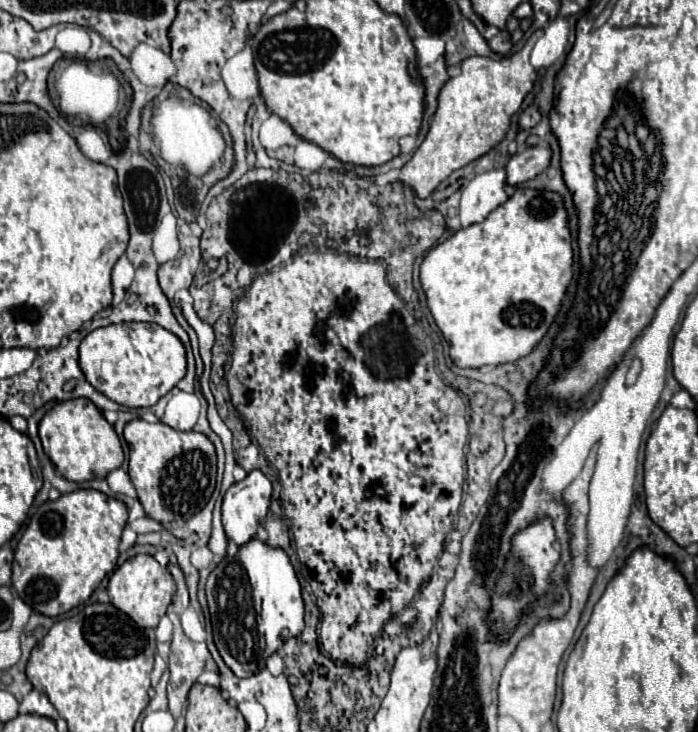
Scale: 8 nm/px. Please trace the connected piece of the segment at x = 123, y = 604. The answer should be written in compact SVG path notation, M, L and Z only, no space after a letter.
M137 554L135 558L129 558L123 562L109 578L107 584L109 600L115 608L123 610L131 620L135 620L143 628L157 628L161 616L165 614L167 606L171 604L171 598L175 594L175 580L169 574L165 566L161 566L153 556L149 554Z

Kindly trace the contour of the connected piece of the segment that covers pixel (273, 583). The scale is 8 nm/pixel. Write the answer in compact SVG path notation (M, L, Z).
M257 536L251 538L247 546L239 546L235 556L225 556L223 562L219 562L219 566L211 570L205 590L207 590L207 604L209 604L209 614L211 614L215 646L221 658L225 660L225 664L239 678L259 672L259 668L265 666L265 658L277 652L285 640L299 636L305 626L301 586L289 562L289 556L281 548L261 542Z

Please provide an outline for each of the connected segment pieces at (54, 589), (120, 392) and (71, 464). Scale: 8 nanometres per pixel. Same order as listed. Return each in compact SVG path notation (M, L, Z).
M75 490L71 494L63 494L59 500L45 502L31 516L17 544L13 560L13 588L23 598L23 602L31 606L31 610L51 618L65 614L71 608L87 602L93 590L101 584L101 580L115 570L119 556L119 540L125 522L127 522L127 506L97 490Z
M129 322L127 326L109 324L89 332L79 346L79 368L83 370L87 382L107 398L127 408L153 406L161 396L165 396L173 386L177 386L177 382L185 376L185 366L187 360L181 340L175 338L175 334L171 334L169 330L163 330L159 324L147 324L147 322Z
M73 398L59 402L39 422L39 438L55 470L73 482L87 482L93 478L105 478L111 470L119 468L125 460L121 442L113 426L103 418L101 410L87 398Z

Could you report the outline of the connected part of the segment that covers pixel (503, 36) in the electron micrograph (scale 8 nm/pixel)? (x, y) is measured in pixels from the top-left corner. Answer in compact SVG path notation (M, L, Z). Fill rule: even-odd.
M501 30L497 36L493 36L489 40L489 46L497 54L507 54L511 50L511 36L509 36L509 32L507 30Z

